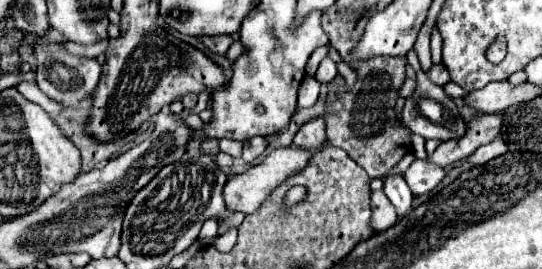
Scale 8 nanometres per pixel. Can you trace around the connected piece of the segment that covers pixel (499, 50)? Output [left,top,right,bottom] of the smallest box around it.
[486,38,506,64]

